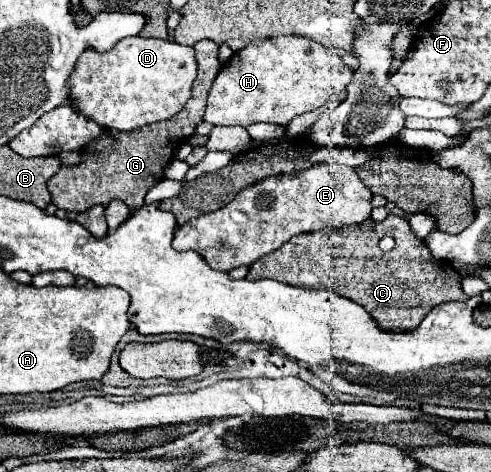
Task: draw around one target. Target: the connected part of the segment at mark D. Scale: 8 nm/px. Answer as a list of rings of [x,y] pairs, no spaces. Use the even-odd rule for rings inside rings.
[[[127,36],[111,50],[99,54],[85,50],[67,78],[69,104],[83,116],[103,128],[137,130],[145,124],[175,116],[191,96],[191,84],[197,76],[195,50],[177,42]]]

